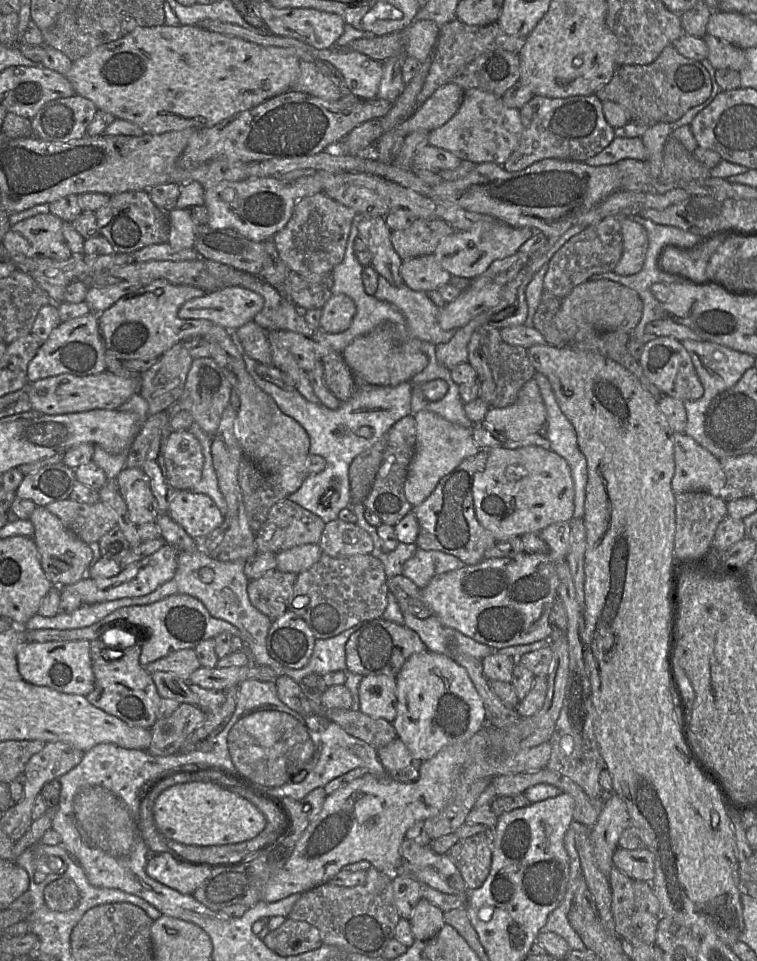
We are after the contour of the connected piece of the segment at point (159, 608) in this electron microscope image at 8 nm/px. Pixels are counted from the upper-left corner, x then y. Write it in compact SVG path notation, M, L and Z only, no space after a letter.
M175 594L158 602L148 605L137 605L120 608L115 610L111 614L107 615L97 623L84 628L59 630L59 629L36 629L26 630L27 642L46 642L46 641L74 641L74 640L94 640L100 637L103 640L103 634L114 627L122 627L123 629L130 630L131 634L137 635L139 640L139 646L141 647L141 653L139 656L139 662L144 667L151 662L154 662L160 658L163 658L171 652L178 651L186 648L194 648L200 642L215 638L221 633L230 633L234 637L241 637L242 634L237 627L231 623L222 619L214 618L207 611L205 606L198 599L187 594Z

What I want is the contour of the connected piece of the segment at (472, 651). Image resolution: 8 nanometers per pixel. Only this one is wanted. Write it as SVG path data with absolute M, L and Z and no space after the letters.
M403 612L404 625L418 634L428 651L453 657L454 653L465 653L479 660L489 655L490 646L475 641L459 631L445 627L437 617L419 619Z

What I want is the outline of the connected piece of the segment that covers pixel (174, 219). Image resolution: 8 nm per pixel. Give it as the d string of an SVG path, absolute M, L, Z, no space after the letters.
M174 208L167 213L170 224L168 243L175 249L192 249L198 224L193 220L189 208Z

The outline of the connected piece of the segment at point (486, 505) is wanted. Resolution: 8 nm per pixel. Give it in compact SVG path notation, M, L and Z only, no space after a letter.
M525 446L514 449L504 447L479 448L487 449L488 458L485 469L477 472L474 476L472 496L474 501L474 510L479 523L488 530L496 541L506 539L511 536L522 536L525 533L539 533L545 527L557 522L569 522L573 518L574 513L574 482L571 469L567 461L552 450L546 450L539 446Z

